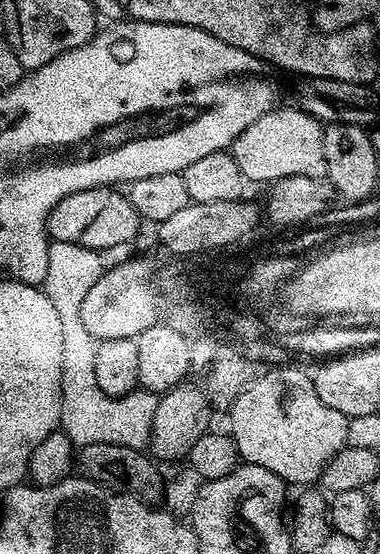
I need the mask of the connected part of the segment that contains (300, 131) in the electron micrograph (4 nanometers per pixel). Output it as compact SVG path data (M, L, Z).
M277 107L254 119L254 123L250 123L250 127L238 135L230 152L249 182L275 183L283 177L324 177L326 174L324 125L306 111L295 107Z

